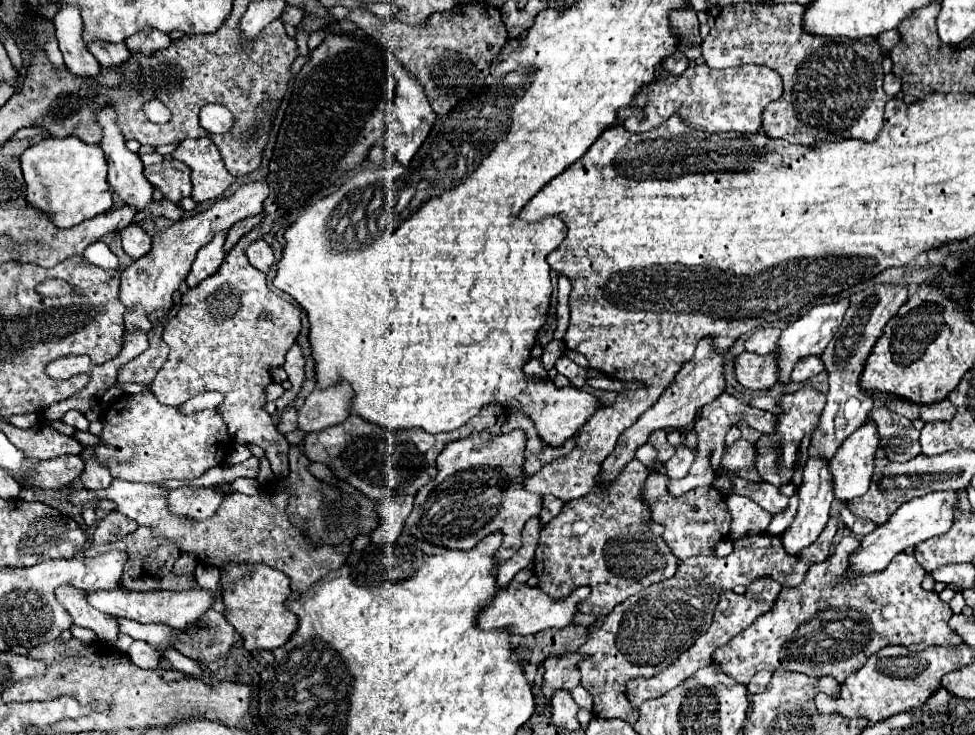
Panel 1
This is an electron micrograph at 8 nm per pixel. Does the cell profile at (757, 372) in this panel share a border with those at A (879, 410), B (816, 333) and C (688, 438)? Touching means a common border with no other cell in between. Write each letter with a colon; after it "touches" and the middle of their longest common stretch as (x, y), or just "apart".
A: apart
B: touches (779, 365)
C: apart

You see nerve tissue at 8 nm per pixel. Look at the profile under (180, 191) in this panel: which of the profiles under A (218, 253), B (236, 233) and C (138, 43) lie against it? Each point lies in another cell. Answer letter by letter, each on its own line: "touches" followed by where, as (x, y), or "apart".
A: apart
B: apart
C: apart

